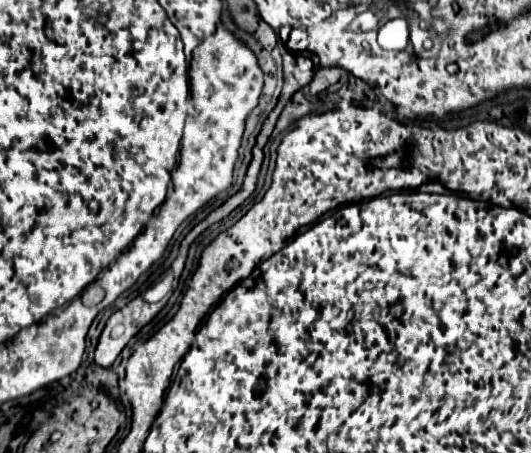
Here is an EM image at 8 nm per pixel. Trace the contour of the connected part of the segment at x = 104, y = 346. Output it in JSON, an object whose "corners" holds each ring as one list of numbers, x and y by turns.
{"corners":[[134,298,128,302,122,310,114,312,98,340,98,346,94,350,94,360,102,368,110,368,116,356,122,352,122,348,130,342,132,336,140,332,142,326,146,326,166,304,166,298,156,304,146,304,142,298]]}

